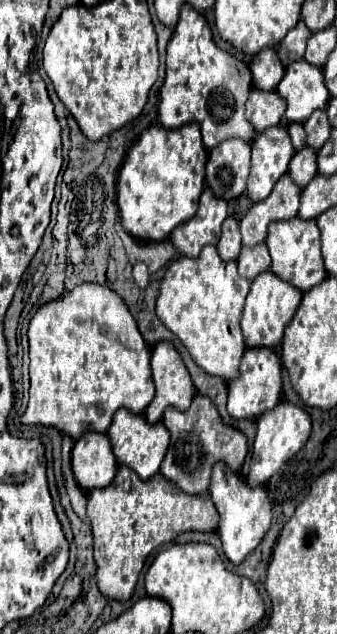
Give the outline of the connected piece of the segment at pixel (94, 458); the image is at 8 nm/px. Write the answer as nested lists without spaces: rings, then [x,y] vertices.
[[[87,432],[81,436],[73,446],[71,466],[75,480],[83,490],[109,486],[117,472],[109,436],[101,432]]]

